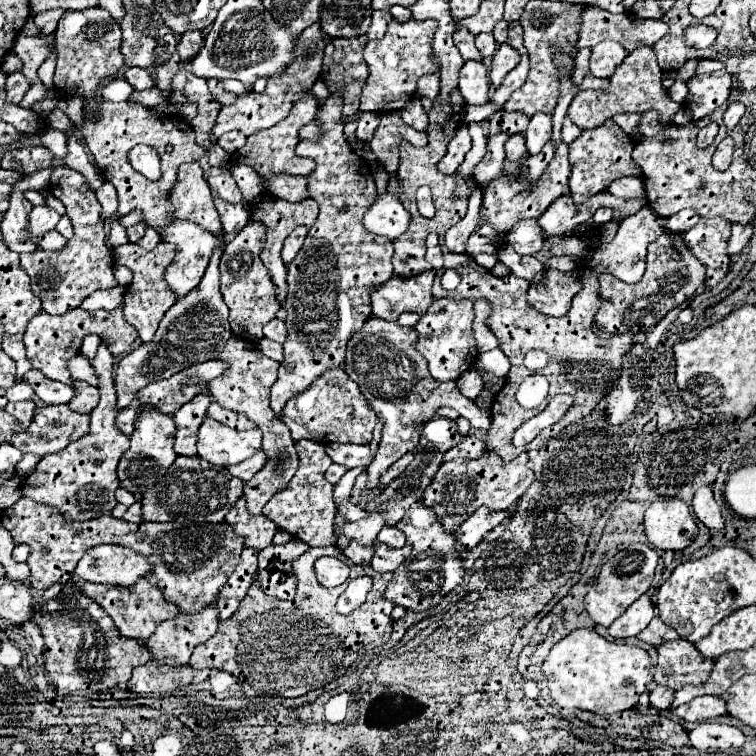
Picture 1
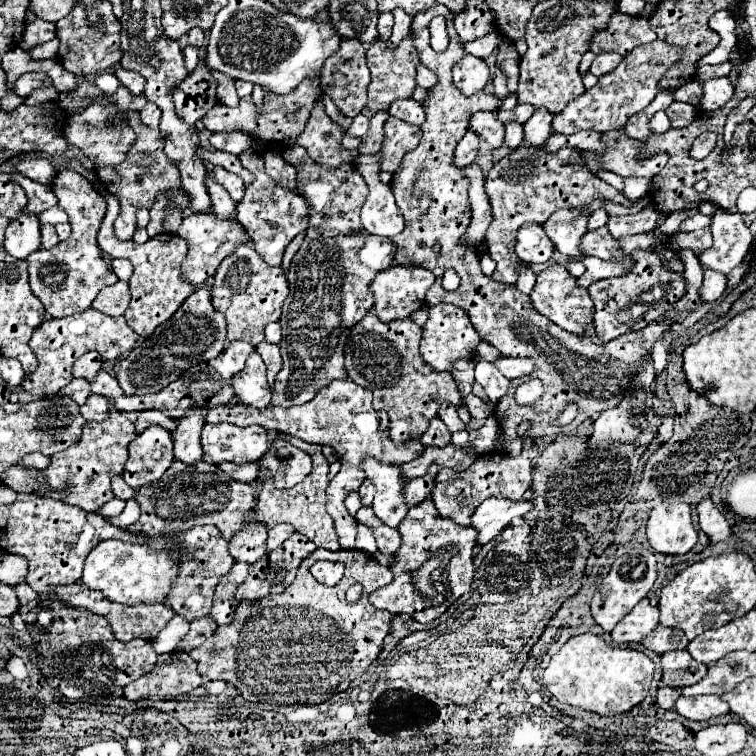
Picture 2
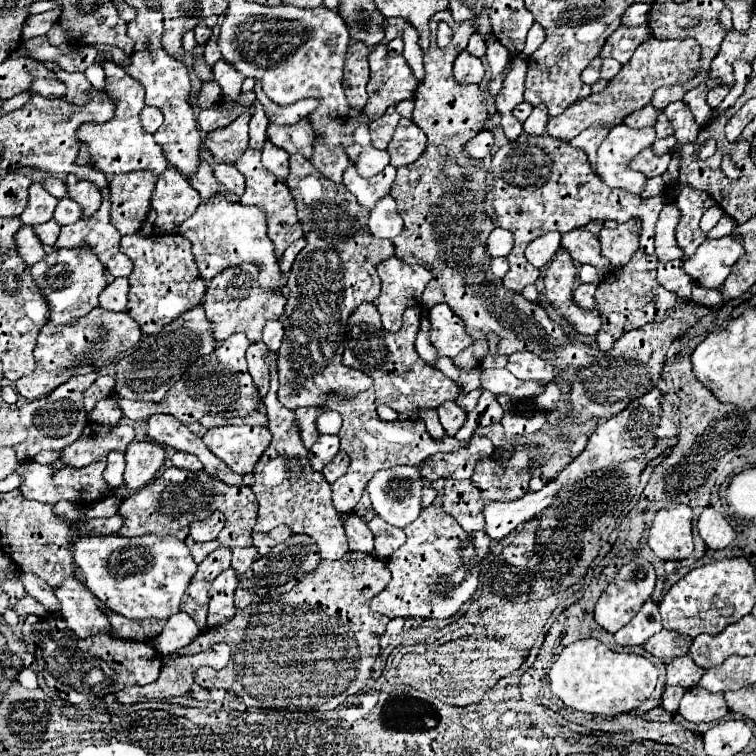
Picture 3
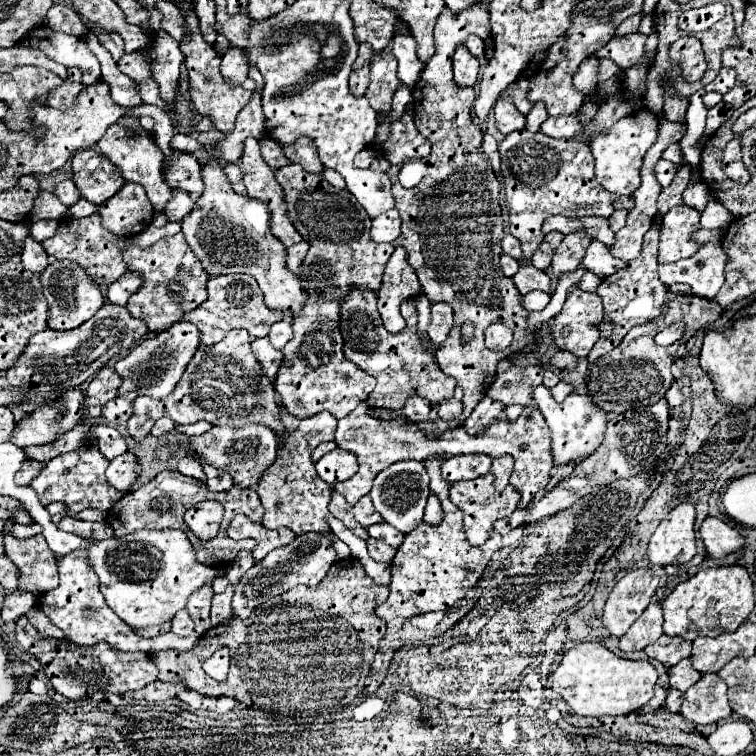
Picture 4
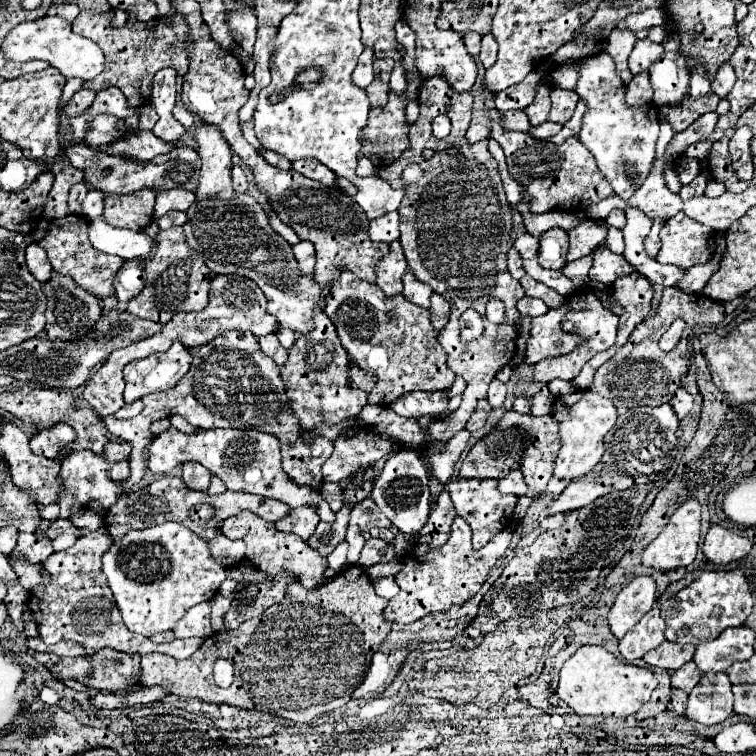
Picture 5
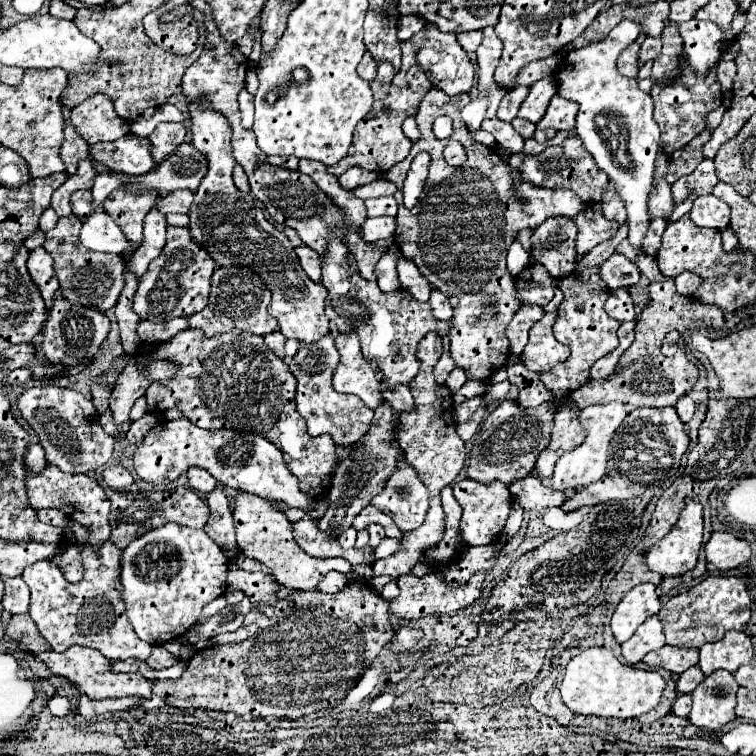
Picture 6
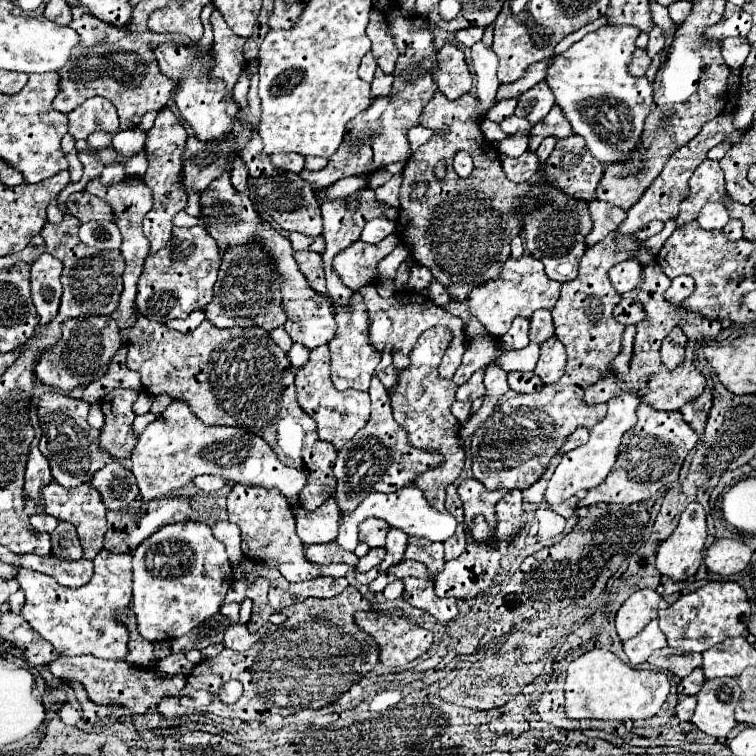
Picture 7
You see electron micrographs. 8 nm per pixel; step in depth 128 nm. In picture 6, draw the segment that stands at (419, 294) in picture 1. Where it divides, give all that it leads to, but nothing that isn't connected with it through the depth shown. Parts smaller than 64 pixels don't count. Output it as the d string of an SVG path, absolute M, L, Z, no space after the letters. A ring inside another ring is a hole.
M396 244L388 246L386 254L380 258L380 262L376 264L376 282L384 292L392 292L400 288L400 280L398 280L398 272L396 272L396 264L400 260L400 250Z

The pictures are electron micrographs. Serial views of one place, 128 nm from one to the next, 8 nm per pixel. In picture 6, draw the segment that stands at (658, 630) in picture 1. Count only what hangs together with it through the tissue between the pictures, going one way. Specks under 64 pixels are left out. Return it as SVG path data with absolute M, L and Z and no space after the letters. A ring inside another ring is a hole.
M662 646L644 656L644 662L654 668L664 668L672 674L682 674L690 666L698 664L698 650L680 648L680 646Z

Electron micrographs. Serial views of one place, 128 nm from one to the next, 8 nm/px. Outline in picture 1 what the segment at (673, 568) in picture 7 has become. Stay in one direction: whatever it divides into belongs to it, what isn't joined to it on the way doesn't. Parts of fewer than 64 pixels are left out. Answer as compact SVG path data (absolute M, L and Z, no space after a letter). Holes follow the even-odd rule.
M676 498L654 502L644 514L648 542L658 550L684 550L698 534L690 508Z

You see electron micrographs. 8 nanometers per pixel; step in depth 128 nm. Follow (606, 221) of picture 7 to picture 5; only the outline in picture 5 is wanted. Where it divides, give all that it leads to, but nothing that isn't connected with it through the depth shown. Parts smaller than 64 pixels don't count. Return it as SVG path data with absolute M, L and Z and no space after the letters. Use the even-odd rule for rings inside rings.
M582 220L580 226L576 226L574 230L568 232L570 236L570 248L566 254L568 262L574 262L582 256L588 256L590 252L596 250L596 246L600 246L604 242L604 224L596 224L596 220Z

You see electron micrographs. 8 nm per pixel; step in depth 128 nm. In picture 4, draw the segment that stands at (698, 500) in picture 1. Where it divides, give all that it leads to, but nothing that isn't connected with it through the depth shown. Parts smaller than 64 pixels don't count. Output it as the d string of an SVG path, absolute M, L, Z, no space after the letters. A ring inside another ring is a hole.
M708 516L700 526L700 536L704 540L706 552L710 558L722 558L730 552L736 552L744 546L744 538L738 530L726 524L720 518Z

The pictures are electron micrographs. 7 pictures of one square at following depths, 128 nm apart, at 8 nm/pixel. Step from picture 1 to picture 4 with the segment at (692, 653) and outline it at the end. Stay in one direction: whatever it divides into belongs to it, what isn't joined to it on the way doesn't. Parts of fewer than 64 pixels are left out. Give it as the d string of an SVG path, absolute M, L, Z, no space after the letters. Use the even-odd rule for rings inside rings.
M690 658L680 660L676 666L668 670L668 674L670 674L670 688L682 690L682 692L686 692L692 684L696 684L702 678L702 674L692 668Z

